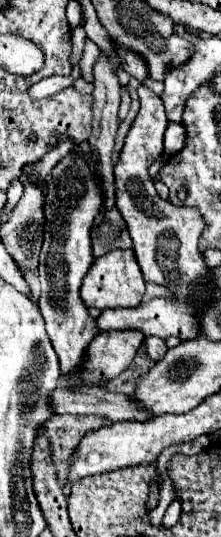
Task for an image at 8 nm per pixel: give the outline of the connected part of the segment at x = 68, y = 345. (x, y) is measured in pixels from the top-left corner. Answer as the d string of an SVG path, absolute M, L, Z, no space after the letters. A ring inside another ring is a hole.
M68 154L64 156L46 178L46 228L44 246L40 254L40 282L42 294L38 300L40 312L46 320L46 332L52 346L60 358L60 370L66 386L80 386L80 372L84 364L86 348L100 330L96 330L96 320L90 318L88 308L80 298L82 278L90 270L94 256L90 244L90 226L102 208L102 192L96 184L94 170L84 156Z

